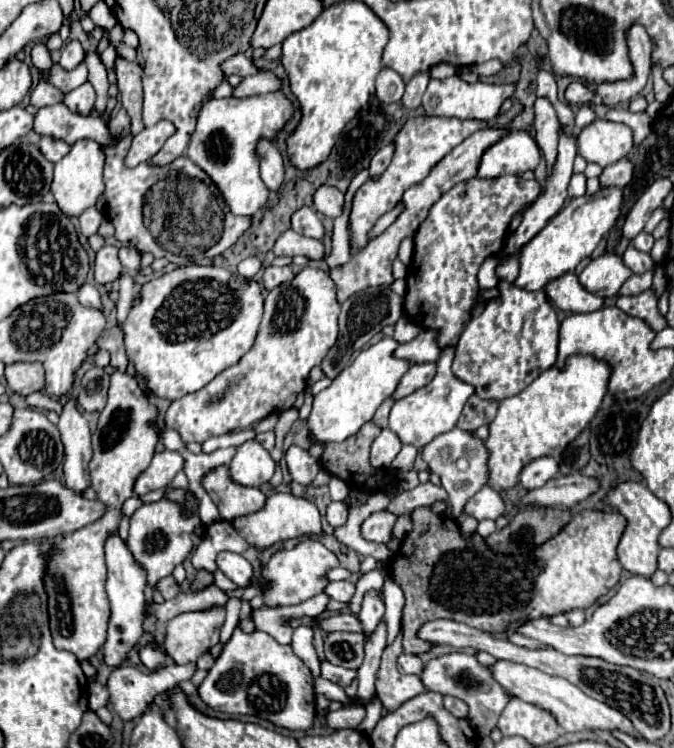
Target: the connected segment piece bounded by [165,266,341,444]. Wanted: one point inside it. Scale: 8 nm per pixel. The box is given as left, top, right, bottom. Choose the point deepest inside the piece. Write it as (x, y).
(299, 326)

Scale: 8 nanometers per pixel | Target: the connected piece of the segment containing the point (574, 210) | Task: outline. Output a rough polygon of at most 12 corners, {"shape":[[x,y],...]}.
{"shape":[[623,188],[571,198],[519,252],[515,286],[573,272],[615,226]]}

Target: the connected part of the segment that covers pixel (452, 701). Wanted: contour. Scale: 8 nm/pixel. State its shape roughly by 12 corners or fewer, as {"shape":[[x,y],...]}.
{"shape":[[445,696],[445,708],[457,718],[467,718],[467,704]]}

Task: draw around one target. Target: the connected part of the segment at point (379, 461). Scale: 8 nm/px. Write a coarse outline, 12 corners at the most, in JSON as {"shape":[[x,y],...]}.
{"shape":[[385,428],[371,446],[371,464],[389,468],[401,450],[399,436]]}

